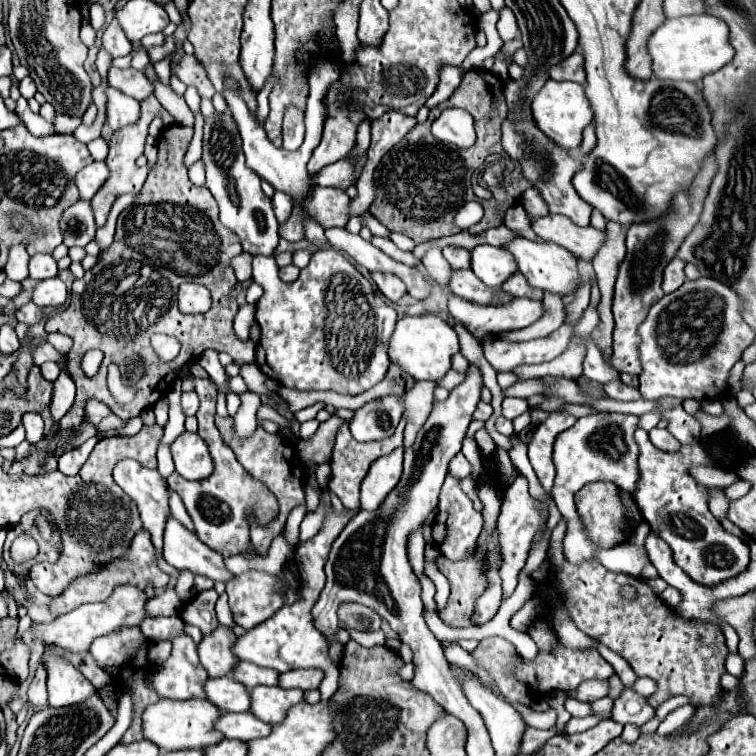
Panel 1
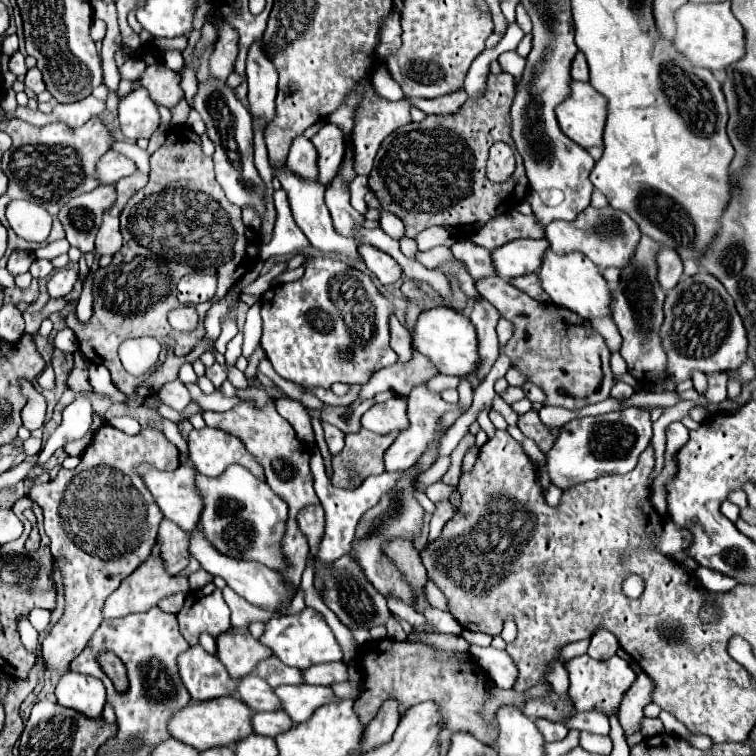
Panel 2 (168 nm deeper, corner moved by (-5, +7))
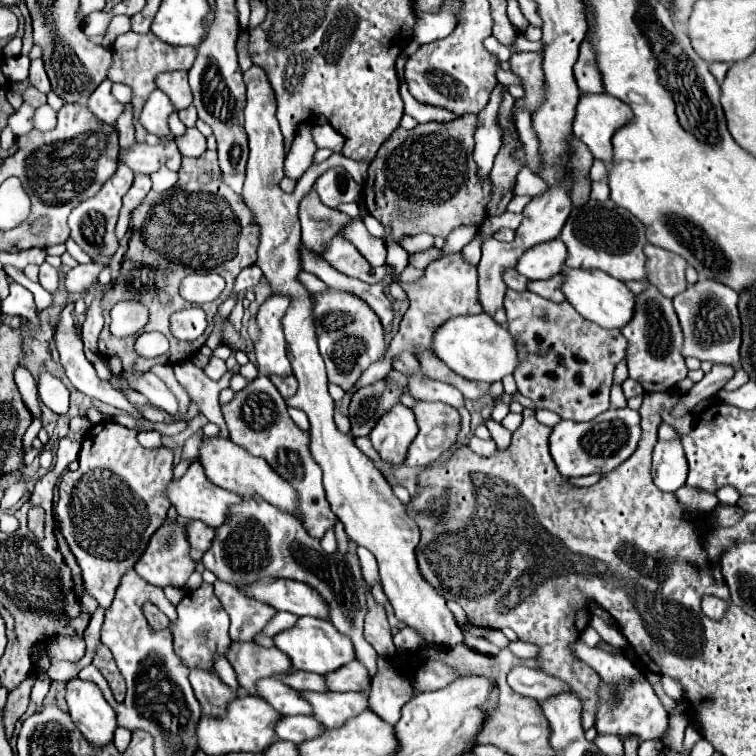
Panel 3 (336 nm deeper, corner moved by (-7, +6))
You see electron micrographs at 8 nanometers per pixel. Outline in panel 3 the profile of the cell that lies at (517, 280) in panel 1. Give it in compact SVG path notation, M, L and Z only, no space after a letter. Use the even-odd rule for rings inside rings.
M562 274L554 276L550 280L532 280L528 284L528 290L530 292L536 292L538 296L548 298L552 302L564 302L564 294L560 290L560 282L564 282L564 276Z

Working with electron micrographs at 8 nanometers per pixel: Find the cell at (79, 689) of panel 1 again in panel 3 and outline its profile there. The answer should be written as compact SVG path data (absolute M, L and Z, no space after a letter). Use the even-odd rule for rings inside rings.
M80 678L66 682L66 702L74 724L94 748L112 744L114 732L118 728L116 712L104 700L96 684L84 682Z

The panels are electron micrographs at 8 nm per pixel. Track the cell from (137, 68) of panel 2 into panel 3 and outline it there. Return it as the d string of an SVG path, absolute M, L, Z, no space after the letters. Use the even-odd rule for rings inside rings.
M104 80L94 94L88 98L88 108L106 124L116 124L118 116L124 112L124 104L118 102L112 94L110 94L110 80Z

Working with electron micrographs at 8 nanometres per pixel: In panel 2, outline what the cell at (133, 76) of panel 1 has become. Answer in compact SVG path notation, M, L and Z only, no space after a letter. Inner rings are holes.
M164 63L146 67L136 83L150 93L156 105L164 105L168 109L172 109L184 97L184 91L180 89L180 77Z

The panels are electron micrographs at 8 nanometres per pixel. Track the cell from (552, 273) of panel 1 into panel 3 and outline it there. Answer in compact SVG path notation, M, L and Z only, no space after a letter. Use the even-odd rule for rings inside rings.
M564 268L562 272L566 276L566 282L562 286L562 292L566 294L566 300L590 322L598 324L598 326L604 326L604 328L616 328L616 330L622 330L630 320L632 320L632 314L634 314L634 306L636 306L636 294L630 292L630 288L600 272L600 270L568 270Z

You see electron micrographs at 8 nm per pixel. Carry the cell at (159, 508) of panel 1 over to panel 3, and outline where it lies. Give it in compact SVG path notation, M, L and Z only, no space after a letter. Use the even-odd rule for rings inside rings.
M194 460L194 462L190 464L188 472L186 472L178 482L170 482L170 484L168 484L166 494L168 494L172 506L176 508L176 512L178 512L180 516L184 516L184 518L188 518L188 520L202 520L202 522L206 522L206 524L212 526L212 528L216 528L216 526L220 526L220 524L224 522L228 510L230 510L232 506L236 506L236 502L242 502L236 494L232 494L232 492L228 492L228 490L224 490L224 488L212 484L212 482L206 478L204 468L200 466L198 460Z

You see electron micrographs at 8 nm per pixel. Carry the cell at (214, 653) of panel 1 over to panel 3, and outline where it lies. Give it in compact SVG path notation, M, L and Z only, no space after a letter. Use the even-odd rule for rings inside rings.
M234 642L226 654L238 674L238 682L250 694L256 694L256 682L268 676L284 676L292 672L292 662L278 648L264 648L256 642Z

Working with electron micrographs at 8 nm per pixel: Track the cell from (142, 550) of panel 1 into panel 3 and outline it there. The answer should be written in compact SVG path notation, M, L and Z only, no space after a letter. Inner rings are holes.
M194 520L188 524L188 540L190 540L190 548L192 548L190 556L194 560L200 560L206 554L208 546L212 546L214 532L216 532L214 528L204 526L204 522L200 522L200 520Z

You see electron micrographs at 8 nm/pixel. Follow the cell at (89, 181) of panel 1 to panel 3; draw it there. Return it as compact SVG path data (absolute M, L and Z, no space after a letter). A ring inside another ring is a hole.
M174 138L166 140L158 146L134 144L128 152L120 152L120 156L136 174L152 174L152 172L160 170L162 166L178 172L180 160L182 160Z

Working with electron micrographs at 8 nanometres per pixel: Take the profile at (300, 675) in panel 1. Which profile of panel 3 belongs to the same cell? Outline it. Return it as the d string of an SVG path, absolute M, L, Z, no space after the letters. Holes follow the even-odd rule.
M358 660L338 668L336 672L326 674L326 684L334 692L366 692L370 686L370 674L366 666Z

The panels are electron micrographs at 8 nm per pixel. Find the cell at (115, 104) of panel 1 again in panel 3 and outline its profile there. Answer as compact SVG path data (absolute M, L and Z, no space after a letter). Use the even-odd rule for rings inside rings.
M154 90L148 98L148 102L142 108L140 114L140 122L142 126L156 136L168 136L170 134L170 126L168 126L168 118L170 114L176 112L176 108L172 106L170 98L162 92L162 90Z

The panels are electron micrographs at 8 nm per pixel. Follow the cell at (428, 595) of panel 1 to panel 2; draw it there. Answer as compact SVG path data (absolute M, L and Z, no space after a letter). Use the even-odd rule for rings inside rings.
M432 605L426 607L424 611L424 617L428 619L430 627L436 629L438 633L452 633L452 635L458 635L462 631L462 627L456 623L456 619L448 613L448 611L440 611Z

